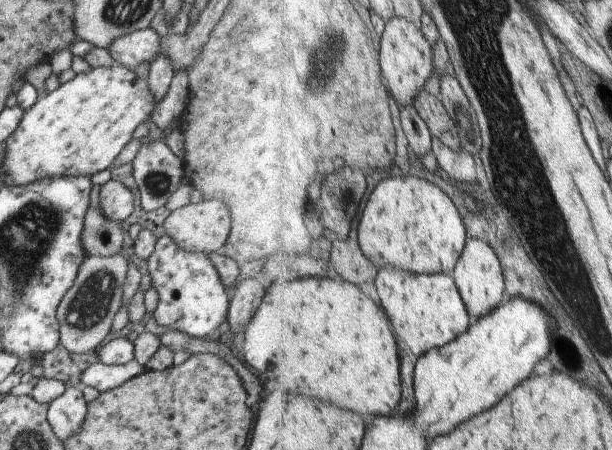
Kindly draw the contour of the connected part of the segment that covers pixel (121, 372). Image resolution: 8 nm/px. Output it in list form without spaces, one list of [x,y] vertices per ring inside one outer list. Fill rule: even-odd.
[[[132,359],[127,364],[121,366],[111,366],[97,362],[89,365],[81,373],[82,386],[90,385],[102,393],[114,389],[116,386],[122,385],[131,377],[145,371],[144,367],[137,364],[137,361]]]

